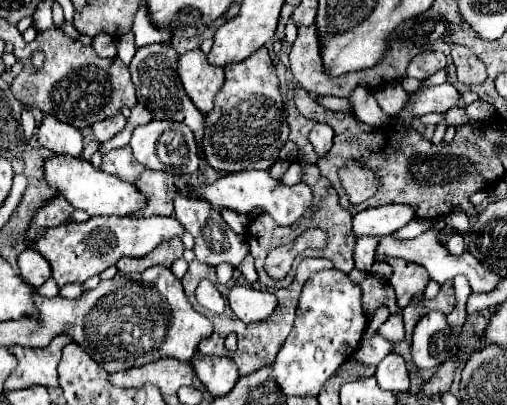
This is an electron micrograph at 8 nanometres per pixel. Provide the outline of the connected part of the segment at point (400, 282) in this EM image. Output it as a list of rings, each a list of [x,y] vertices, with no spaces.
[[[384,258],[384,260],[394,268],[390,284],[396,290],[396,302],[400,302],[402,312],[410,304],[412,296],[424,292],[426,284],[430,282],[428,272],[424,270],[424,266],[418,266],[416,262],[404,262],[402,258]]]

